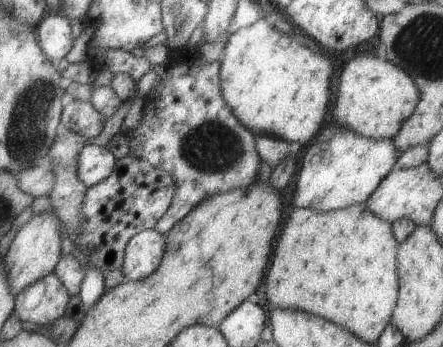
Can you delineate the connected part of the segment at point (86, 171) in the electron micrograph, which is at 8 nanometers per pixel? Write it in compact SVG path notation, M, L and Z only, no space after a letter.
M85 144L77 157L77 175L81 183L90 188L111 175L116 161L117 158L107 146Z

